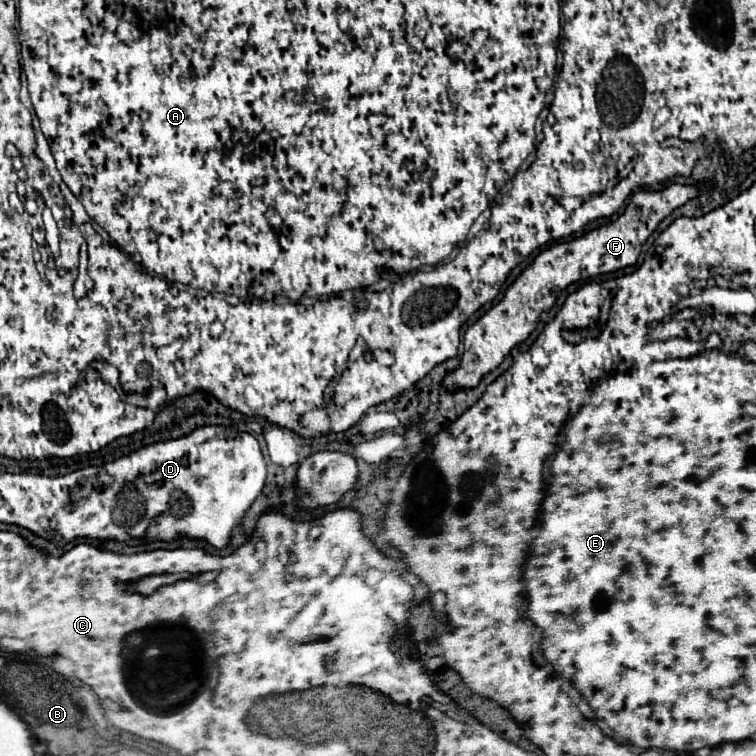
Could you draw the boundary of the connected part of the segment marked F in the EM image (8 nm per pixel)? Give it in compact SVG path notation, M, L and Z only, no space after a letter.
M670 185L662 191L638 191L632 195L624 213L616 221L598 227L594 231L588 231L578 239L562 241L542 251L534 259L534 263L526 267L522 275L510 285L502 301L494 305L490 311L486 311L474 325L466 329L462 363L456 371L452 371L444 379L444 387L448 391L460 387L464 389L476 387L484 375L488 375L492 369L496 369L502 363L502 359L510 353L514 345L522 343L536 329L538 317L556 303L556 297L560 295L562 289L566 289L570 283L634 265L640 257L642 245L656 231L656 225L666 215L670 215L676 207L684 205L688 199L696 195L698 195L698 187L688 187L688 185Z

